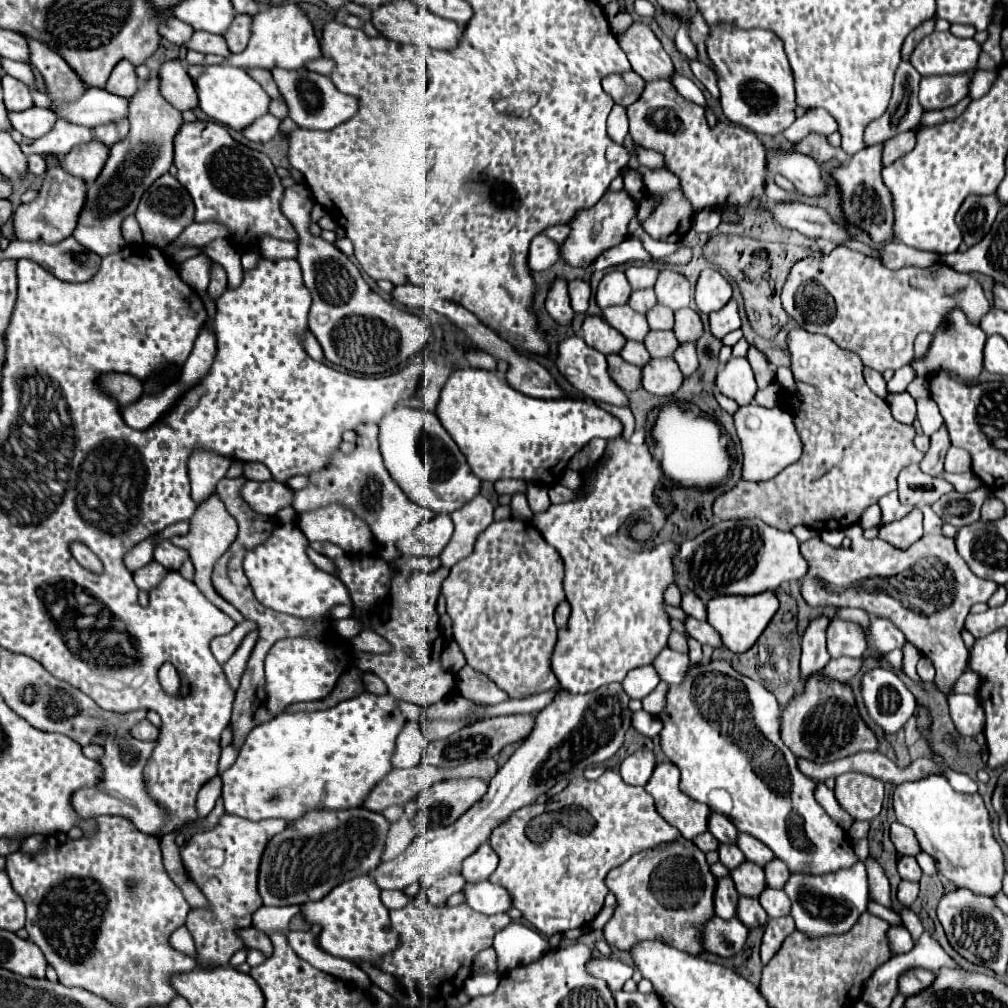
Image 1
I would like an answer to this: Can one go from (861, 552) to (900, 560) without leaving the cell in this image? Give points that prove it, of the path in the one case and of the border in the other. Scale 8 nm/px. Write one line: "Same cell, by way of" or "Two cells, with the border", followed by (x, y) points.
Same cell, by way of (881, 564)

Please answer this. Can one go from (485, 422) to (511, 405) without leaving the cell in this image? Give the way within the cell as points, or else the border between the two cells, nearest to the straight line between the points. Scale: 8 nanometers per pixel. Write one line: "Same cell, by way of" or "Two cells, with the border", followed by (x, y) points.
Same cell, by way of (499, 415)

